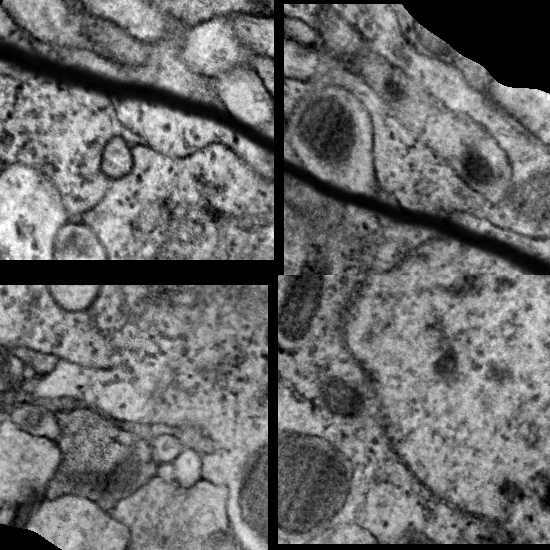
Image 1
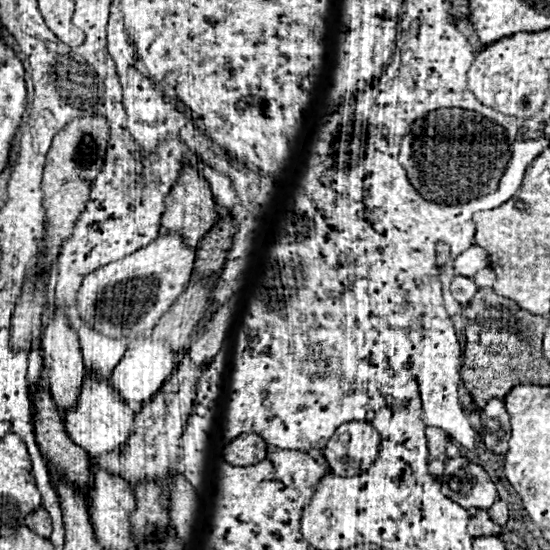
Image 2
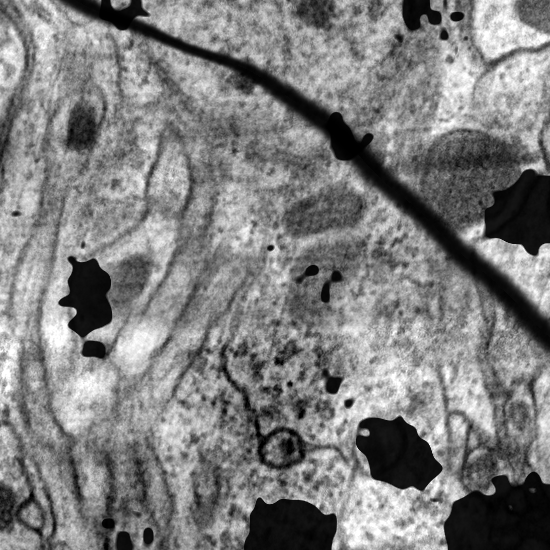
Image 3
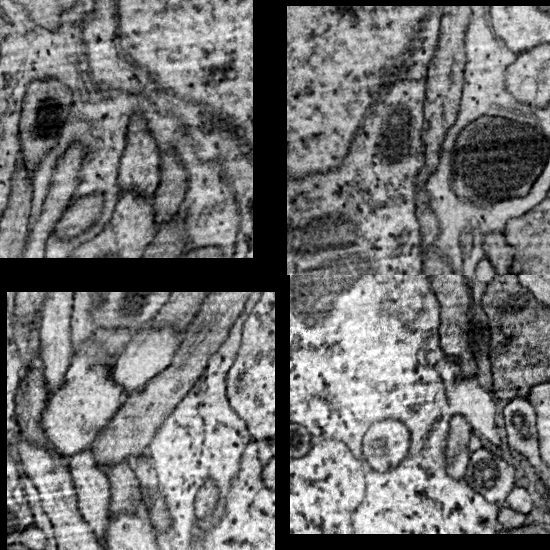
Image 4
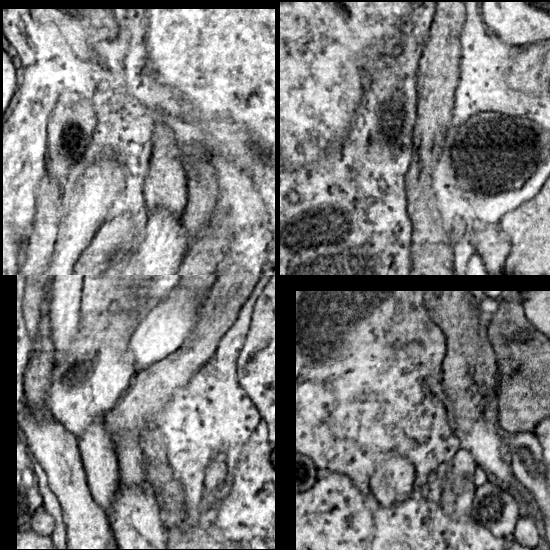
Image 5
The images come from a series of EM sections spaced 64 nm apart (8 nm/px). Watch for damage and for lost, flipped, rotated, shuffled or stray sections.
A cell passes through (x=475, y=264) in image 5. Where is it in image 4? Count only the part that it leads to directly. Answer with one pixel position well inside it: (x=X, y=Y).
(x=485, y=274)

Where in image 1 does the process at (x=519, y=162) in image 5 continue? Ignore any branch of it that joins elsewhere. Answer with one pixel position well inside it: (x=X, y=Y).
(x=301, y=480)

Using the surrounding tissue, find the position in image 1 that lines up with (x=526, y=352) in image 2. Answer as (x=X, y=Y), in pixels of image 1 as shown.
(x=84, y=478)

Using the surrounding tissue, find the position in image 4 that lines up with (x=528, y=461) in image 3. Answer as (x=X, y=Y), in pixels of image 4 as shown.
(x=530, y=462)

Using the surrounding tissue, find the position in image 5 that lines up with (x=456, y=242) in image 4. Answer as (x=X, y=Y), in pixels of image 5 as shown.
(x=449, y=237)

